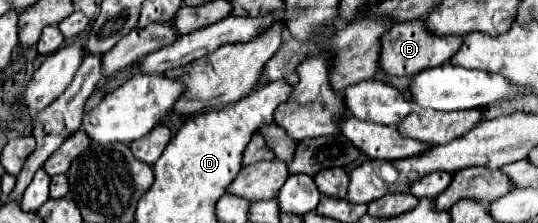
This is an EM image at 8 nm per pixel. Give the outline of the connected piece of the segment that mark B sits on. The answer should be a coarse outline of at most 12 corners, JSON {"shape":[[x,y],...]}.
{"shape":[[424,18],[398,22],[382,40],[380,66],[414,76],[450,60],[462,36],[438,36]]}

